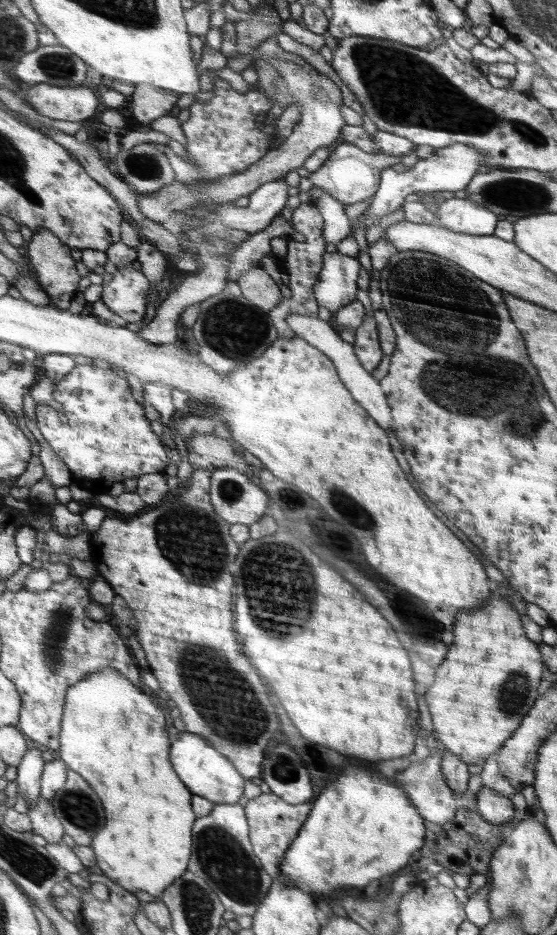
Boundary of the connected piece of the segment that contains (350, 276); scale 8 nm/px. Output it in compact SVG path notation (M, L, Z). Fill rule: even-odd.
M335 253L323 254L323 265L313 291L319 306L335 312L356 300L361 261Z

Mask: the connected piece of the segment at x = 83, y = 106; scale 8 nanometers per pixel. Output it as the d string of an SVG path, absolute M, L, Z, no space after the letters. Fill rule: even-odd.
M38 84L30 88L28 101L38 113L70 122L87 123L100 108L99 91L96 92L86 85L66 87Z

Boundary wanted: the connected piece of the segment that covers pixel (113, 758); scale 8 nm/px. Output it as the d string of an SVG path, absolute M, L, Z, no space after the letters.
M110 667L95 672L69 691L60 754L70 769L82 773L90 784L96 786L94 790L106 802L110 824L98 834L98 840L95 839L91 847L97 858L96 870L130 892L146 891L162 897L174 881L190 869L193 832L199 820L193 804L195 794L170 762L172 740L166 712L160 710L146 692L134 686L125 673L114 670L116 668Z

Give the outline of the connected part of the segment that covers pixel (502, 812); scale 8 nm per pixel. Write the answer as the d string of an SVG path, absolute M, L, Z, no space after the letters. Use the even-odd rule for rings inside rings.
M483 786L477 793L475 808L484 821L496 826L512 821L515 814L512 801L489 786Z

